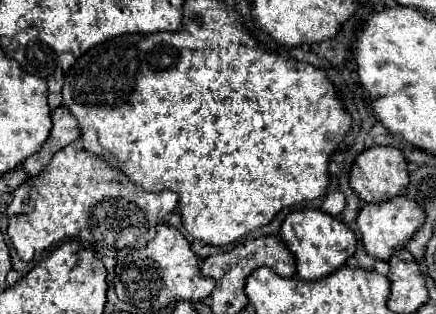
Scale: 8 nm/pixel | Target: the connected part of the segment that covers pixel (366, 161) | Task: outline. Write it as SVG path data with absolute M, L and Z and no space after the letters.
M373 146L373 148L367 148L365 152L361 152L351 168L351 174L349 174L349 184L351 188L359 194L359 198L363 202L371 202L371 204L377 204L377 202L385 202L393 196L399 196L407 184L409 184L409 170L407 170L407 160L403 156L403 152L399 148L393 148L393 146Z

